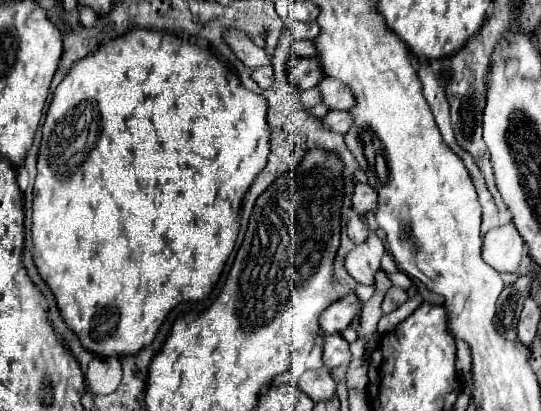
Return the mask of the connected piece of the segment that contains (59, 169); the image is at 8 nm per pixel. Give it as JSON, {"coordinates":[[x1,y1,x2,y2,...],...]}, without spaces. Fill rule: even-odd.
{"coordinates":[[146,29,146,31,128,31,116,39,110,39,108,43,100,45,98,51,90,53,86,59,78,59,78,63,74,63,74,67,70,67,70,71,66,73,66,77,60,81,60,85,56,87,54,91,54,97,52,97,52,103,48,107,48,113,46,113,46,121,44,121,44,127,42,127,42,145,40,145,40,151,38,151,38,173,36,173,36,183,34,183,34,215,32,215,32,241,34,241,34,263,38,267,38,273,40,277,48,283,48,287,54,291,56,299,58,299,58,307,62,311,62,317,64,321,68,323,68,327,72,331,76,331,76,335,80,337,82,345,92,351,94,355,100,355,100,357,124,357,124,355,134,355,138,353,142,347,150,345,152,339,156,337,162,321,166,319,166,315,182,301,202,301,210,291,212,287,216,285,222,269,224,269,224,263,228,261,232,249,234,249,234,243,236,243,236,235,238,235,238,227,240,227,240,205,242,205,242,199,246,195,246,191,250,189,250,185,254,183,254,179,258,177,258,173,262,171,262,167,266,165,266,157,268,157,268,141,270,141,270,125,268,125,268,107,266,107,266,99,248,91,240,77,230,71,220,59,216,53,212,53,210,49,200,49,196,43,192,43,190,39,184,39,180,35,166,35,162,37,162,31,154,31,154,29]]}

